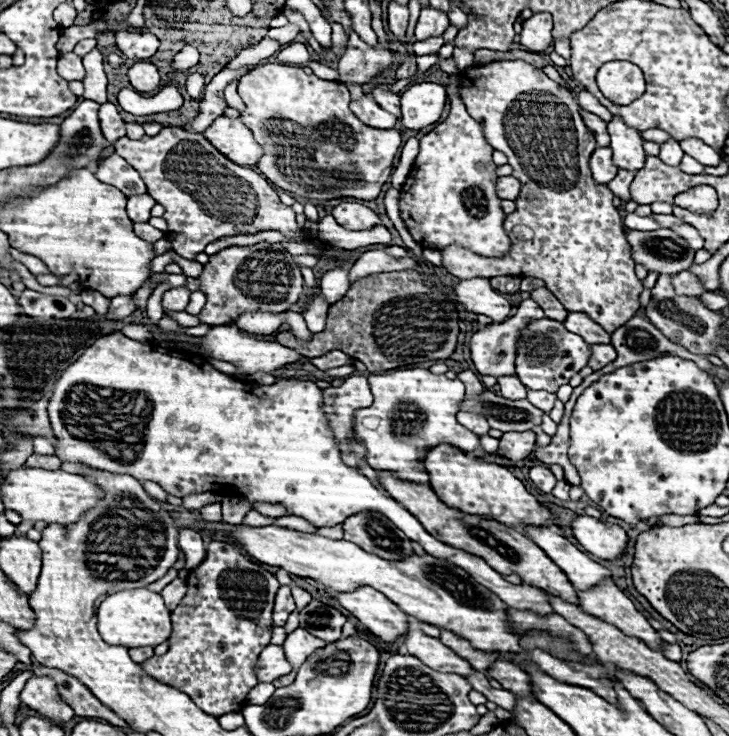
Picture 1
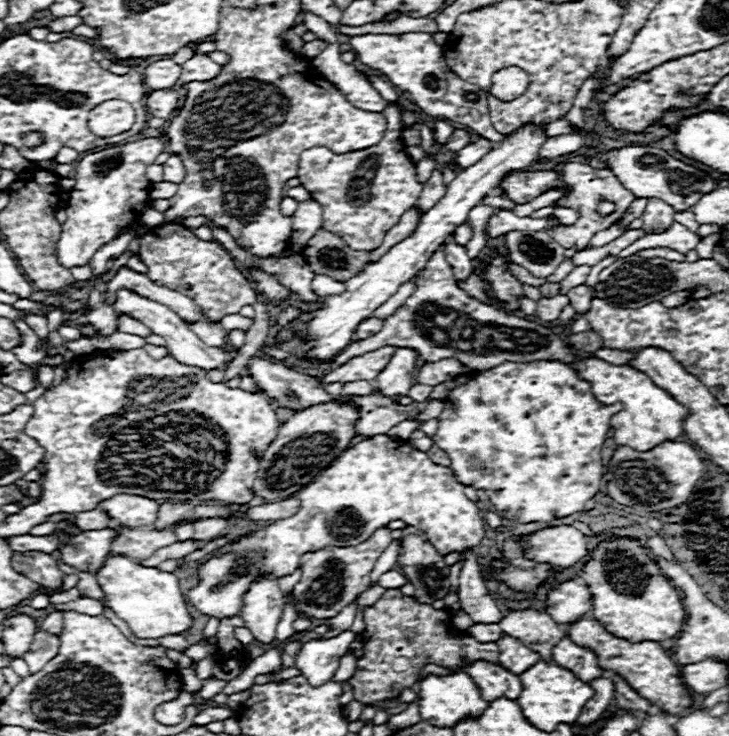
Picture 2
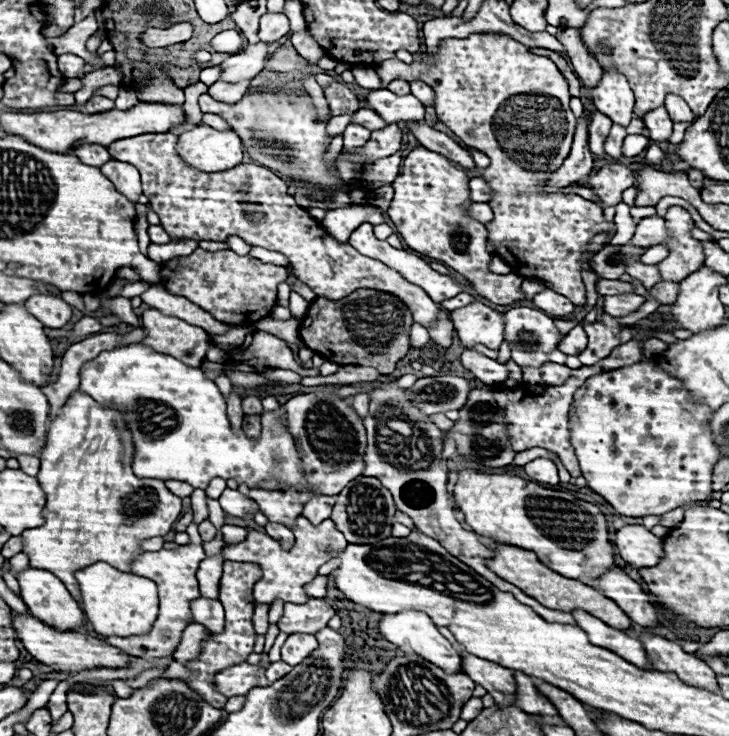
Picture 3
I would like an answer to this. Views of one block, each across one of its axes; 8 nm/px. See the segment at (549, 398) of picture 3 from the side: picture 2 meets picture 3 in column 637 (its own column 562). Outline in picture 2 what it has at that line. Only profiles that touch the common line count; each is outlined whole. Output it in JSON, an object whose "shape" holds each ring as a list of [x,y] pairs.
{"shape":[[[442,246],[416,276],[416,292],[404,302],[404,306],[384,320],[384,328],[378,334],[350,342],[350,346],[346,346],[346,350],[330,362],[330,370],[336,370],[358,354],[366,354],[366,350],[378,350],[378,346],[408,346],[418,350],[426,362],[436,362],[438,358],[458,358],[464,366],[474,370],[488,370],[490,366],[500,366],[502,362],[534,362],[534,358],[554,358],[566,364],[576,362],[570,346],[560,336],[544,336],[540,332],[550,332],[550,328],[478,302],[458,288]]]}

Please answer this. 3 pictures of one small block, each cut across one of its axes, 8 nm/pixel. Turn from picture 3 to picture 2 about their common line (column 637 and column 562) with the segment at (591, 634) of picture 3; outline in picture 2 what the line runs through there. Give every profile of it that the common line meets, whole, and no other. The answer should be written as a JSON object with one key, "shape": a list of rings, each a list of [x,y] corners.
{"shape":[[[564,636],[552,648],[552,660],[558,662],[558,666],[566,666],[568,670],[572,670],[578,678],[582,678],[582,682],[588,682],[604,674],[604,670],[598,666],[594,650],[574,644],[568,636]]]}

